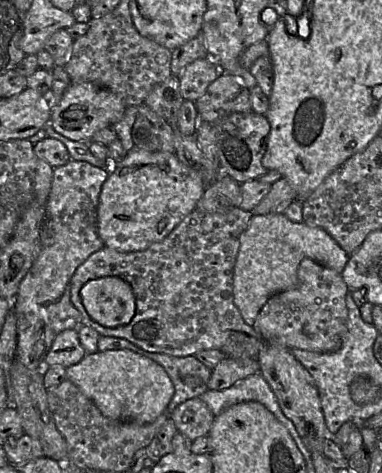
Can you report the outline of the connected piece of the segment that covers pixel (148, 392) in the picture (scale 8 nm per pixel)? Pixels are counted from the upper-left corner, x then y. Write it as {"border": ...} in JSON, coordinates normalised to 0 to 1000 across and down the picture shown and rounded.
{"border":[[[335,738],[230,746],[209,765],[173,778],[173,801],[194,810],[275,882],[369,899],[401,892],[435,871],[455,833],[453,810],[421,772]]]}

